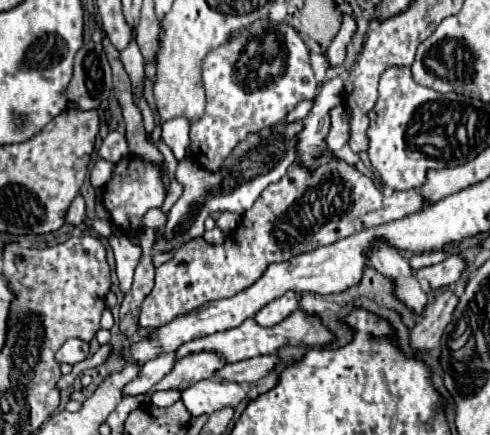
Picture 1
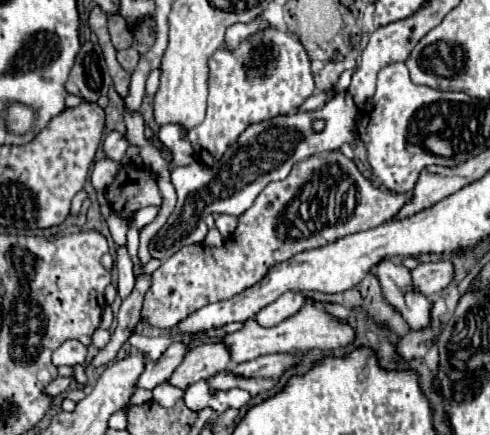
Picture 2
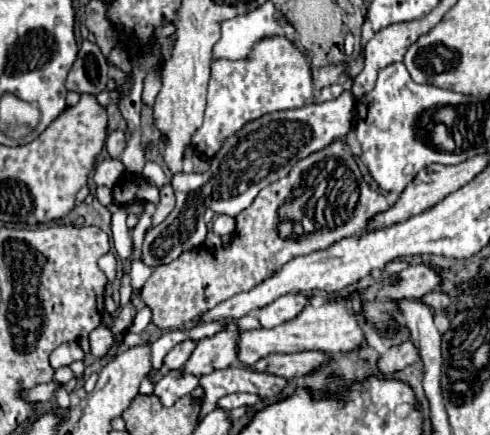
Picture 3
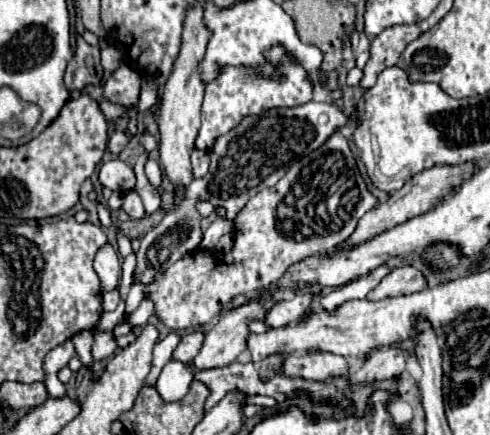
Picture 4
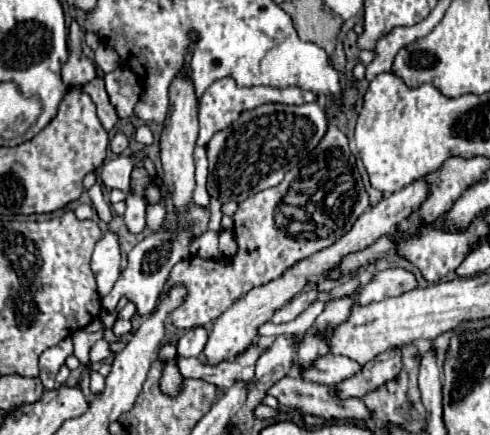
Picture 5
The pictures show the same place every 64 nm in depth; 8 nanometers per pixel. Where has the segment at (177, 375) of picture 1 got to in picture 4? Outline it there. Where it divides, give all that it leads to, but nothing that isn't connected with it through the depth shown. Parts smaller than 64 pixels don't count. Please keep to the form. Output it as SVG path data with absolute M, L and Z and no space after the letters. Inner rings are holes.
M268 296L262 300L252 300L250 304L236 310L224 312L220 322L210 332L206 332L200 352L190 362L192 368L198 372L232 364L238 354L246 350L246 338L250 334L246 324L250 320L262 320L264 308L272 302L276 302L276 298Z

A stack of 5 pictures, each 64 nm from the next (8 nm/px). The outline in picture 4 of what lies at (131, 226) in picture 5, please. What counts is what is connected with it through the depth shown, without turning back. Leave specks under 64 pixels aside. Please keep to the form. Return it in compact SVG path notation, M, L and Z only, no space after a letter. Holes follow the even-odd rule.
M130 192L124 196L124 204L122 204L122 210L132 218L132 220L142 220L144 216L144 206L142 206L142 200L136 192Z

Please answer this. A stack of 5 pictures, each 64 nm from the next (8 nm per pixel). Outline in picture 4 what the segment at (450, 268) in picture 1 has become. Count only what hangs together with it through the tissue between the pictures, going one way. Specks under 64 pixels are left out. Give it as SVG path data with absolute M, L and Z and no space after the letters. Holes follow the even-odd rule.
M402 266L392 270L370 294L368 300L382 300L388 296L402 296L422 292L426 288L426 276L414 266Z

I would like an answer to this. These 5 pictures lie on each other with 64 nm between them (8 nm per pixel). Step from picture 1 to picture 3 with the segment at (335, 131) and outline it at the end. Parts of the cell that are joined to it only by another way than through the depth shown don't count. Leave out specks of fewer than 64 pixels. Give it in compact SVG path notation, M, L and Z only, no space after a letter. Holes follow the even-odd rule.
M348 90L330 102L272 112L248 122L238 134L224 142L222 150L212 158L212 164L206 172L178 172L172 176L170 184L176 192L176 208L160 226L146 232L142 244L142 262L156 268L172 262L188 248L198 248L206 236L202 228L202 214L206 208L214 210L216 214L238 216L252 204L262 188L288 176L290 168L298 160L346 138L346 134L352 130L352 122L354 98ZM298 124L304 124L304 130Z

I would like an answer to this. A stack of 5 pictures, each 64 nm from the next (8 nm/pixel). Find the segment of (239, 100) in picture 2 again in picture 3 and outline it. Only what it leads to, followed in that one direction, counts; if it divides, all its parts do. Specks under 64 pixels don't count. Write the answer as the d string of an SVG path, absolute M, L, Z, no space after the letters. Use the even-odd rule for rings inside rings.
M266 36L264 40L258 40L252 46L250 56L244 60L214 60L212 62L212 78L210 78L204 124L192 134L192 148L202 158L210 160L220 152L224 140L228 136L234 136L246 122L252 122L252 120L264 116L266 112L302 108L310 100L312 100L312 76L310 76L310 62L304 56L304 52L284 36L272 36L272 38Z

